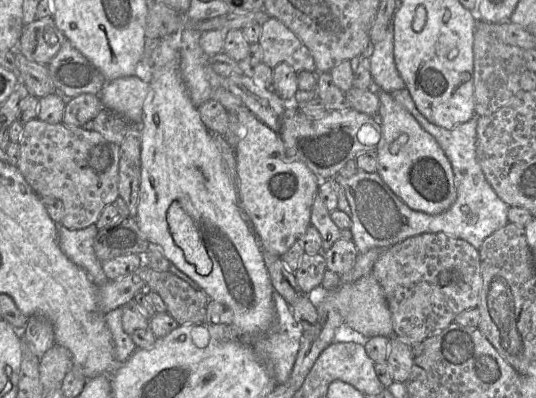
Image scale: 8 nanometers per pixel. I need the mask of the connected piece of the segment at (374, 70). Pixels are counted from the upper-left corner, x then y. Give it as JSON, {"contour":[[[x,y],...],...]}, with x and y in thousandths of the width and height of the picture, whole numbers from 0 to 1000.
{"contour":[[[731,55],[715,101],[692,113],[683,141],[690,148],[694,204],[716,231],[731,234],[756,221],[735,153],[735,78]]]}

